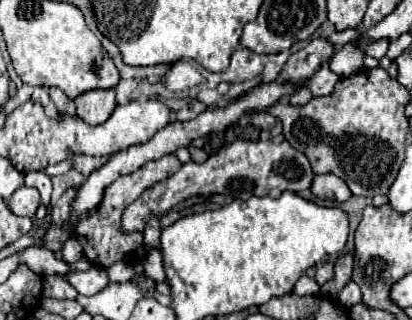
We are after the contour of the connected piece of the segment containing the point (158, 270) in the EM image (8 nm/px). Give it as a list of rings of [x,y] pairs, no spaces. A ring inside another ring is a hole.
[[[149,249],[147,257],[145,257],[145,275],[151,277],[153,281],[165,281],[165,273],[163,273],[163,259],[161,253],[157,249]]]

